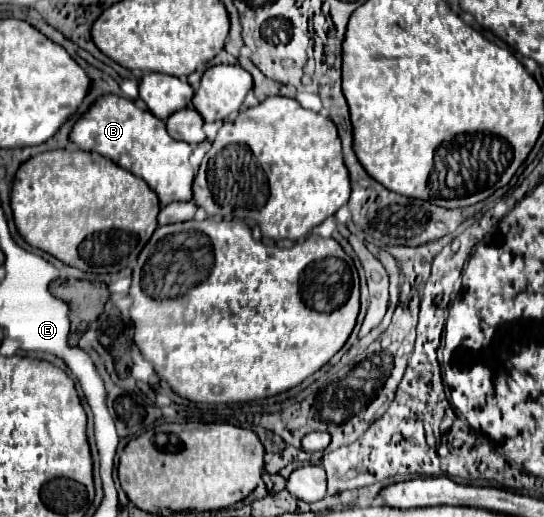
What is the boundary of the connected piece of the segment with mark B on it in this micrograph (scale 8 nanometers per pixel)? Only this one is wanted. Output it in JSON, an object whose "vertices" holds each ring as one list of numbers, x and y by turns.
{"vertices":[[106,95,98,99,88,113,84,113,72,133,70,139,86,151,100,153,120,167,128,169,130,173,142,177,152,191,158,193,160,203,172,201,186,201,192,199,192,183,194,183,194,169,190,165,192,147,188,143,176,141,166,133,166,125,162,119,152,115,148,109,138,107,134,101,124,97]]}

